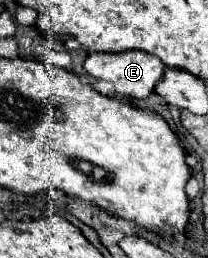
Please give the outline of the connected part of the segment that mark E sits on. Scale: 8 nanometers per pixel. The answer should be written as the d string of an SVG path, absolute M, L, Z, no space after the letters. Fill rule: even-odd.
M125 50L125 52L91 52L83 64L85 72L95 76L97 80L107 80L115 86L117 94L131 96L131 98L147 98L157 80L163 76L163 62L153 54L141 50Z

